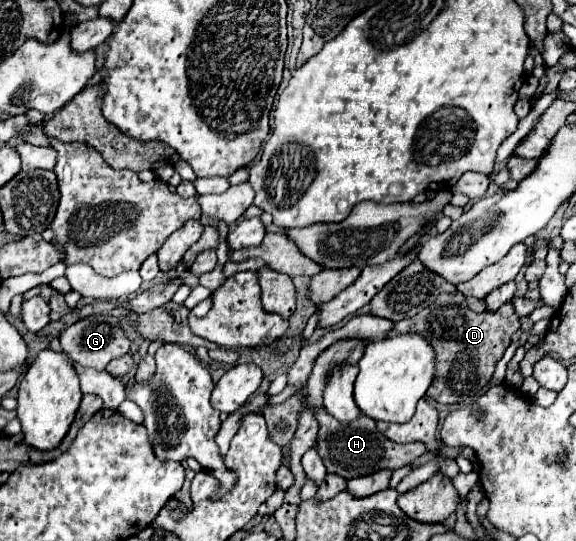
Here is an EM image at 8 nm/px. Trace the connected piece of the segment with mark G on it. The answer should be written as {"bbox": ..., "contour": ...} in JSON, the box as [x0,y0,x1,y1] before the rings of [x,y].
{"bbox":[60,315,130,369],"contour":[[[90,315],[86,319],[80,319],[66,327],[60,335],[60,345],[62,349],[72,357],[74,363],[84,365],[84,367],[94,367],[94,369],[106,369],[106,365],[122,357],[130,351],[130,339],[126,337],[126,331],[118,321],[104,321],[104,319],[114,319],[114,317],[100,317],[100,315]]]}

